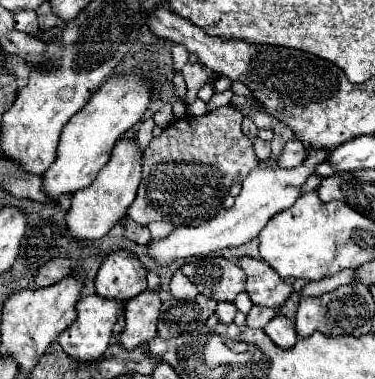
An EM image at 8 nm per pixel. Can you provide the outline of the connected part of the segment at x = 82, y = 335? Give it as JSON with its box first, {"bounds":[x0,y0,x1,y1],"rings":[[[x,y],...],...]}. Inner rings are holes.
{"bounds":[59,294,123,362],"rings":[[[97,294],[85,296],[77,302],[75,306],[77,310],[77,320],[59,336],[59,344],[63,348],[63,352],[67,356],[71,356],[77,362],[95,362],[103,356],[103,352],[107,350],[109,342],[111,342],[111,334],[113,334],[113,326],[117,322],[117,318],[123,314],[123,304],[117,300],[107,300],[101,298]]]}

